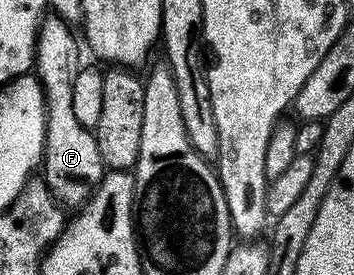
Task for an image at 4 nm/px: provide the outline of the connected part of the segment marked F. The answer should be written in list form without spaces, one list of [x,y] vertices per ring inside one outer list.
[[[55,16],[45,17],[44,21],[40,24],[40,34],[36,37],[36,60],[34,63],[34,73],[37,78],[39,78],[40,83],[44,85],[44,102],[48,105],[48,119],[46,120],[46,140],[44,141],[44,157],[42,159],[42,181],[44,181],[48,186],[48,191],[56,197],[57,202],[60,203],[61,207],[69,208],[68,206],[73,206],[72,208],[79,208],[84,205],[85,202],[91,198],[92,194],[95,192],[96,187],[100,185],[101,180],[104,178],[106,173],[106,167],[104,161],[102,160],[102,152],[98,152],[98,144],[96,143],[96,136],[93,131],[82,128],[82,124],[78,124],[78,120],[74,116],[74,76],[78,76],[78,72],[82,69],[82,62],[80,62],[80,46],[81,43],[78,41],[76,43],[76,38],[72,35],[73,27],[67,22],[63,22],[60,18]]]

